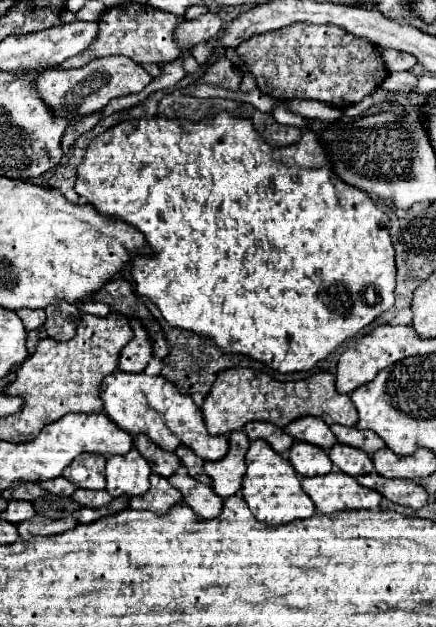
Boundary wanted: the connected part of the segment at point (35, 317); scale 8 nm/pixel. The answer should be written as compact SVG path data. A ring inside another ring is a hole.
M18 309L16 313L28 331L38 329L44 323L44 311L42 309L34 309L34 311L32 309Z

